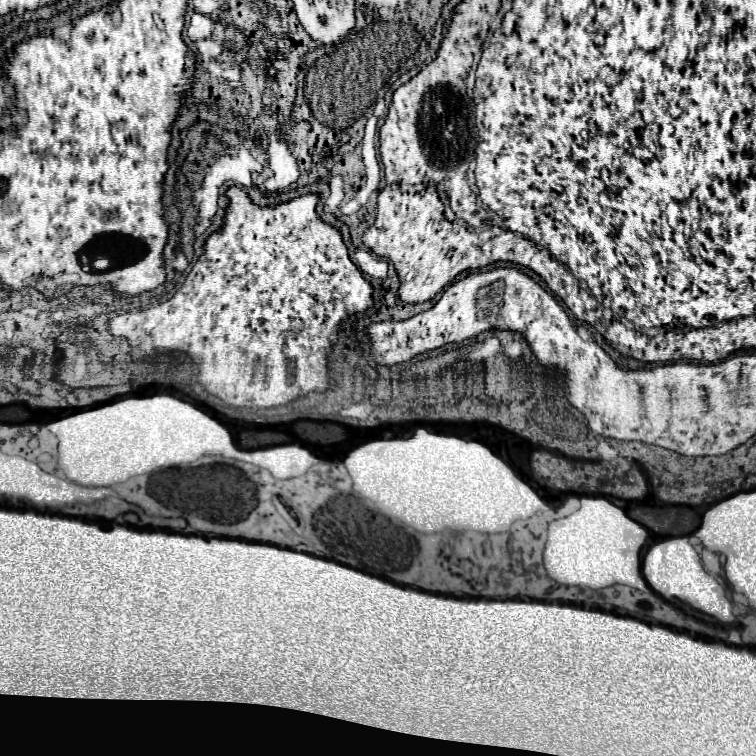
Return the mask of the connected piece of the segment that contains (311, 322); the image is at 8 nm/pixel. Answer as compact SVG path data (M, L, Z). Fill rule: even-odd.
M228 188L226 196L230 198L230 206L226 208L226 222L224 228L216 234L212 234L206 244L204 244L204 254L200 256L200 260L194 264L190 276L186 278L184 286L174 294L174 298L170 298L168 302L160 304L160 306L152 306L148 310L142 312L134 312L134 314L122 314L122 316L114 316L110 320L110 332L114 336L124 336L132 346L140 346L146 338L152 340L154 348L168 348L168 350L180 350L190 354L192 358L200 358L198 360L198 368L196 368L196 376L198 382L202 384L202 388L206 392L210 392L212 396L220 398L224 404L234 406L234 408L272 408L272 406L282 406L288 404L294 398L306 396L308 392L322 392L330 386L328 380L328 368L326 368L326 358L330 352L330 342L328 342L328 334L334 332L340 324L340 320L348 314L356 314L366 310L372 304L372 286L364 280L362 272L352 264L352 260L348 258L348 250L342 242L342 236L336 228L324 224L318 214L316 214L316 204L318 204L318 196L316 194L308 194L308 196L300 196L294 198L286 204L278 204L272 208L258 208L254 206L246 192L242 188Z

